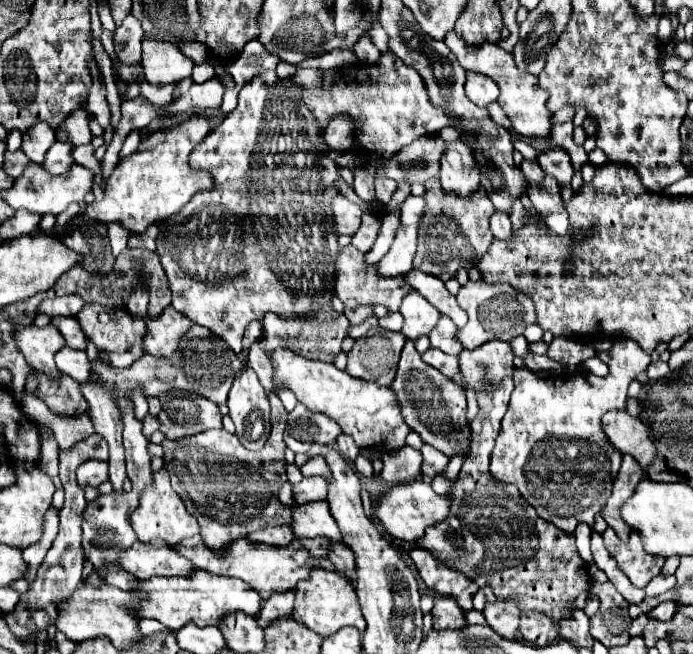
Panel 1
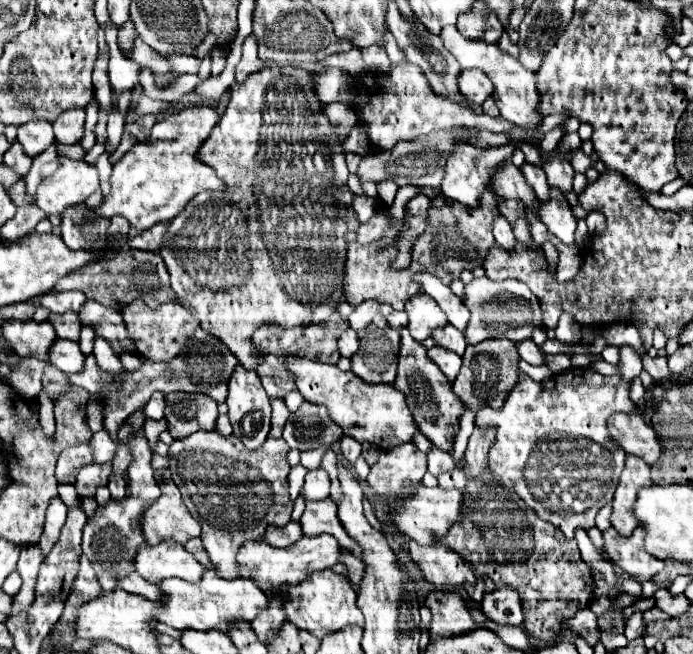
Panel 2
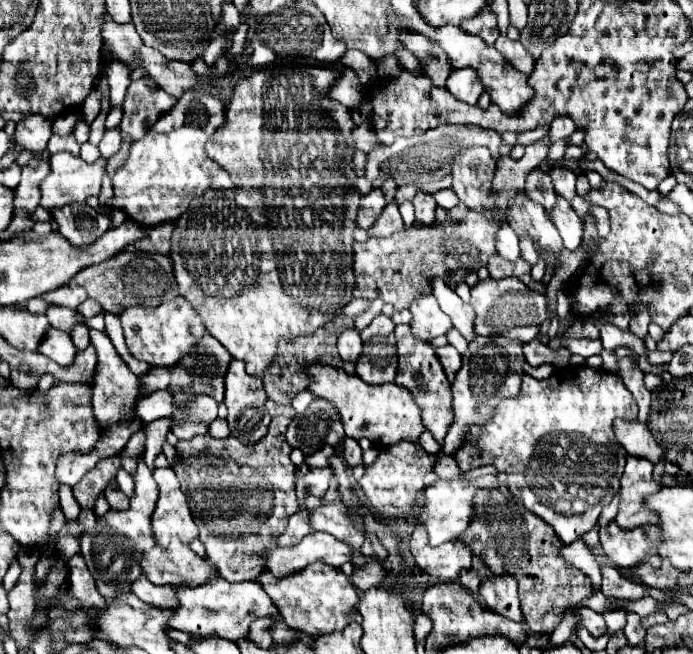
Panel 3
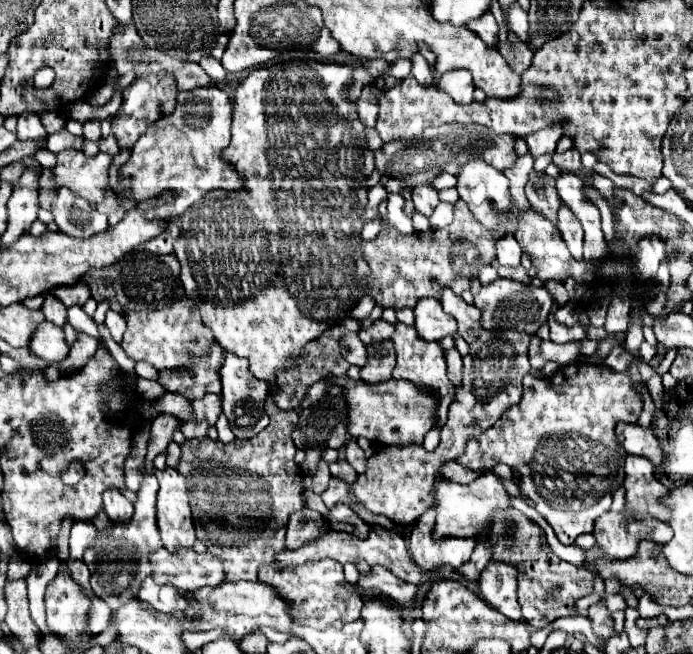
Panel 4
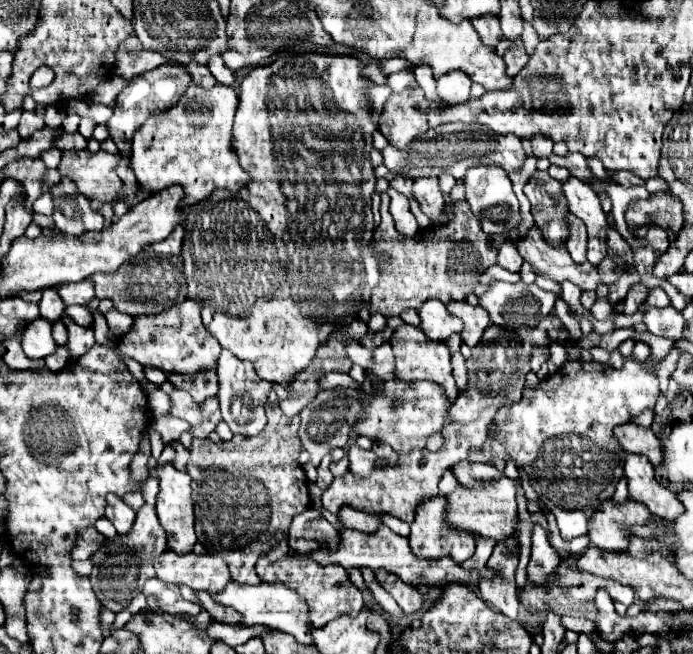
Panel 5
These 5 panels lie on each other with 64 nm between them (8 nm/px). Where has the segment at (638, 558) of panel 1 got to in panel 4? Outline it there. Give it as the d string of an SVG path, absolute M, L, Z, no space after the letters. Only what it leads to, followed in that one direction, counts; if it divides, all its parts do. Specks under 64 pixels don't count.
M608 511L594 522L596 546L608 558L630 558L636 554L640 540L667 543L673 536L671 527L656 518L624 518L618 512Z

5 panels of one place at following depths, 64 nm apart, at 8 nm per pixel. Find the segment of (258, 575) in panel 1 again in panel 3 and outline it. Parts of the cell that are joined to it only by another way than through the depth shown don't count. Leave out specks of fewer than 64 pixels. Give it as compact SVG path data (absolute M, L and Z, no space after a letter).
M312 532L304 536L298 546L292 548L278 546L264 552L264 556L268 558L266 570L270 570L274 576L290 576L290 572L298 572L300 568L306 568L316 560L324 560L332 566L342 566L344 562L352 560L352 554L352 546L336 540L332 534L326 532Z

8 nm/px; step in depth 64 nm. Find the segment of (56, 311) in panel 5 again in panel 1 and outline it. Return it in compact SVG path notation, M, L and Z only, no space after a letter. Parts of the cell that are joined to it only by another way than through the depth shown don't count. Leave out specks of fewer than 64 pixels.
M60 316L60 318L52 318L52 324L60 330L60 334L64 336L66 344L72 348L86 348L86 340L84 340L84 332L80 332L80 324L78 320L72 316Z

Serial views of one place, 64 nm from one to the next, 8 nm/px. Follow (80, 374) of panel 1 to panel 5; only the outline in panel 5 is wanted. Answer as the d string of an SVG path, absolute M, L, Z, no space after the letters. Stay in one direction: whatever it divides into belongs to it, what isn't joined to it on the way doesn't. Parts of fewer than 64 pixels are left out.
M34 320L22 334L22 348L28 358L46 358L56 352L56 342L50 336L50 322Z

